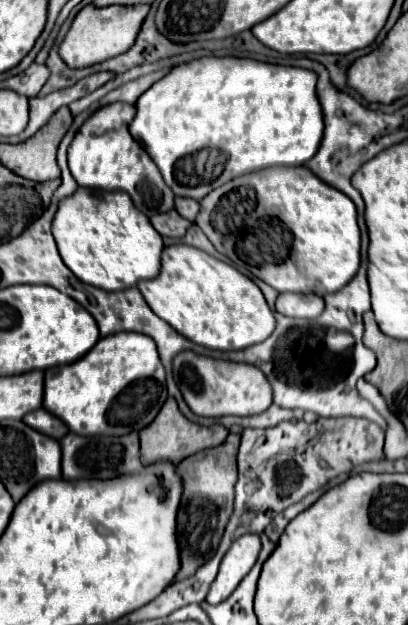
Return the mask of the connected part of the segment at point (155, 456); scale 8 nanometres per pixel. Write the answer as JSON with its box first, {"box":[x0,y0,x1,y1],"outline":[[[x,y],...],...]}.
{"box":[140,398,228,466],"outline":[[[168,398],[164,408],[160,410],[160,416],[156,416],[156,420],[148,428],[144,428],[144,432],[140,432],[140,458],[142,458],[144,466],[150,466],[150,464],[156,464],[156,462],[162,462],[162,460],[178,464],[180,460],[188,458],[196,452],[216,448],[218,444],[222,444],[226,440],[226,436],[228,436],[228,430],[220,424],[216,424],[212,428],[204,428],[204,426],[190,422],[178,410],[176,400]]]}

